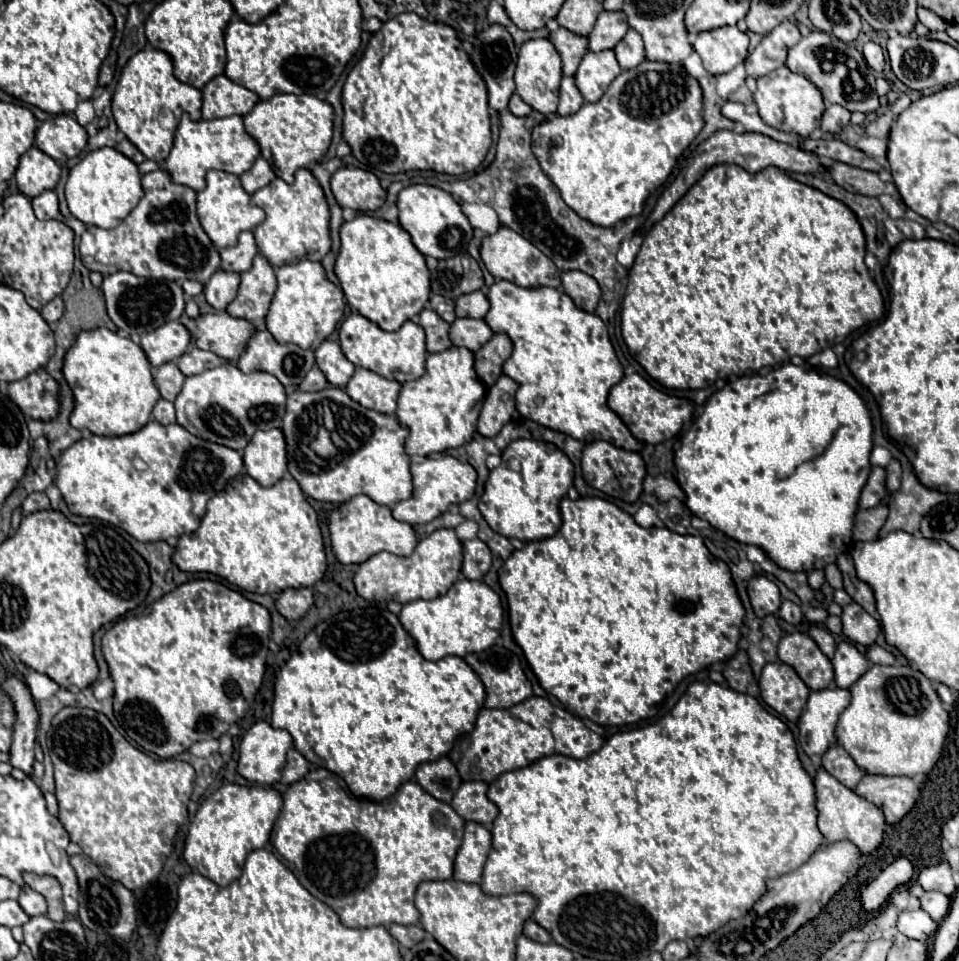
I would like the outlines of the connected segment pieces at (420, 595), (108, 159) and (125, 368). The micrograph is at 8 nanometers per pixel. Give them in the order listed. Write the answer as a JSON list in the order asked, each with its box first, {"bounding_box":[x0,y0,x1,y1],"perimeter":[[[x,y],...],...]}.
[{"bounding_box":[353,529,463,603],"perimeter":[[[437,529],[419,539],[411,557],[397,557],[391,553],[377,553],[359,565],[353,585],[359,597],[367,601],[397,601],[409,603],[415,599],[435,599],[445,595],[451,583],[459,579],[463,549],[453,529]]]},{"bounding_box":[65,147,143,229],"perimeter":[[[101,147],[85,155],[69,171],[65,185],[65,199],[71,215],[85,225],[95,225],[101,229],[111,229],[119,225],[133,211],[141,197],[143,189],[137,165],[113,147]]]},{"bounding_box":[63,327,159,435],"perimeter":[[[105,327],[77,335],[65,353],[63,377],[75,401],[69,423],[75,429],[89,429],[93,435],[127,435],[139,431],[151,421],[151,407],[159,401],[159,391],[153,385],[151,365],[143,349]]]}]

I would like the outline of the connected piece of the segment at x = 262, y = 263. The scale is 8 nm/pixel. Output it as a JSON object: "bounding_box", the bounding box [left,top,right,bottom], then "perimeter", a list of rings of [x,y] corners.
{"bounding_box":[227,255,275,321],"perimeter":[[[257,255],[253,259],[253,267],[239,277],[239,293],[235,297],[235,303],[227,307],[227,313],[247,321],[263,319],[275,293],[273,267],[267,263],[267,259],[263,259],[263,255]]]}

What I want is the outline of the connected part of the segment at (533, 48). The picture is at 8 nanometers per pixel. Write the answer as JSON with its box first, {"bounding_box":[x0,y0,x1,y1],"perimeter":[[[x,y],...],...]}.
{"bounding_box":[515,39,561,115],"perimeter":[[[531,39],[519,47],[519,61],[515,69],[517,95],[535,111],[551,115],[557,111],[557,91],[561,81],[561,59],[549,39]]]}

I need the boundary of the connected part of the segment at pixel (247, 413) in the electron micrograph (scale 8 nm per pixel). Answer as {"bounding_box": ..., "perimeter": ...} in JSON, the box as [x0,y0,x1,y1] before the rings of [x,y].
{"bounding_box":[175,363,285,453],"perimeter":[[[223,363],[219,367],[207,369],[199,375],[187,377],[181,393],[175,399],[177,423],[185,427],[191,435],[231,447],[243,453],[243,447],[249,443],[255,431],[269,431],[281,427],[285,411],[285,389],[265,371],[243,373],[233,363]]]}

